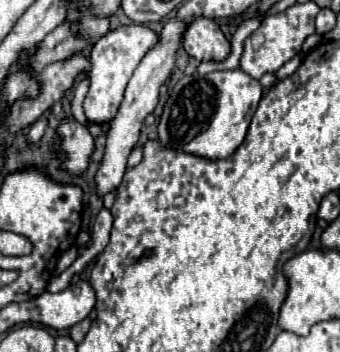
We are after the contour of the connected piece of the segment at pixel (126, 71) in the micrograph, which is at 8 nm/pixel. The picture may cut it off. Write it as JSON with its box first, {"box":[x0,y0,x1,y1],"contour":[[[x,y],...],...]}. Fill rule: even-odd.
{"box":[84,24,158,124],"contour":[[[132,24],[132,26],[120,26],[116,30],[110,30],[108,34],[104,34],[90,52],[90,62],[92,62],[92,70],[88,74],[90,78],[90,90],[86,94],[84,100],[84,108],[86,108],[86,118],[94,124],[104,124],[110,122],[114,118],[114,114],[120,108],[120,102],[124,98],[124,90],[126,84],[132,76],[132,72],[136,70],[138,62],[144,58],[144,54],[158,42],[158,34],[152,32],[146,26],[140,24]]]}

